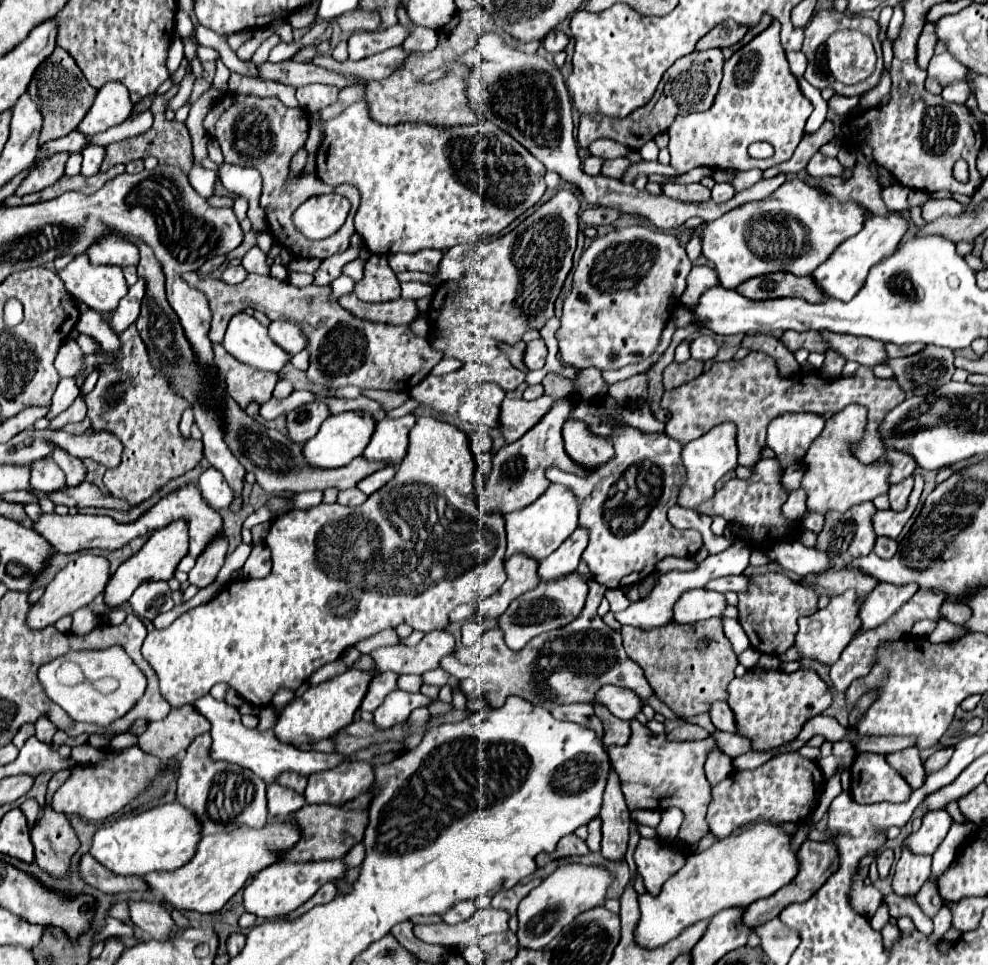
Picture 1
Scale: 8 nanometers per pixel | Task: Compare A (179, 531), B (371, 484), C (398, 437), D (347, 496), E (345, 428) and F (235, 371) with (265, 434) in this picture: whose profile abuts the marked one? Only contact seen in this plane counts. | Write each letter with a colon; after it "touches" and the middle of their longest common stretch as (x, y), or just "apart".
A: apart
B: touches (368, 474)
C: touches (372, 461)
D: touches (346, 488)
E: touches (323, 467)
F: touches (234, 402)

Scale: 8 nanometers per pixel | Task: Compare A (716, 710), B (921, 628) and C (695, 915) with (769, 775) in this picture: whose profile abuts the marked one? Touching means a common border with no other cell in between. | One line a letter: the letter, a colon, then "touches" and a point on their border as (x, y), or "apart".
A: apart
B: apart
C: touches (746, 824)

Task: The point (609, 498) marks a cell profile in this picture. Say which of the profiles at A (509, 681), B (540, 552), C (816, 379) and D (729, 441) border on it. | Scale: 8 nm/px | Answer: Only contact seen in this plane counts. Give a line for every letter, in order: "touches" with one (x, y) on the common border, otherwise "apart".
A: touches (597, 582)
B: touches (576, 497)
C: touches (673, 438)
D: touches (684, 474)

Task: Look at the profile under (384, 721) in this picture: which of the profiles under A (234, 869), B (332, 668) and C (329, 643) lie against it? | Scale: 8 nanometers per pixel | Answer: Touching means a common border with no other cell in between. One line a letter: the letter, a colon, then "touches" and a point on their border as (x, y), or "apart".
A: apart
B: apart
C: apart

